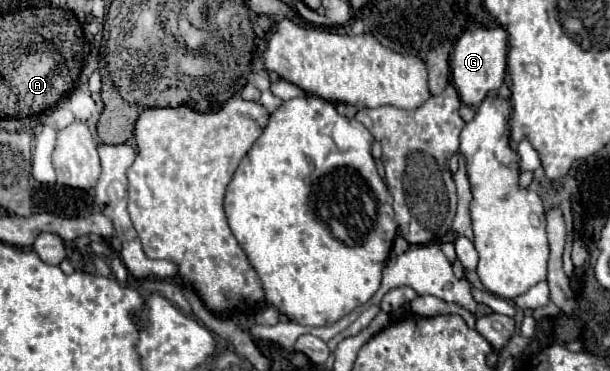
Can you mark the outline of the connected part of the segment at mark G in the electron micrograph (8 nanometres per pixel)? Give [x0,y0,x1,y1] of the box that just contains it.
[451,27,507,107]

